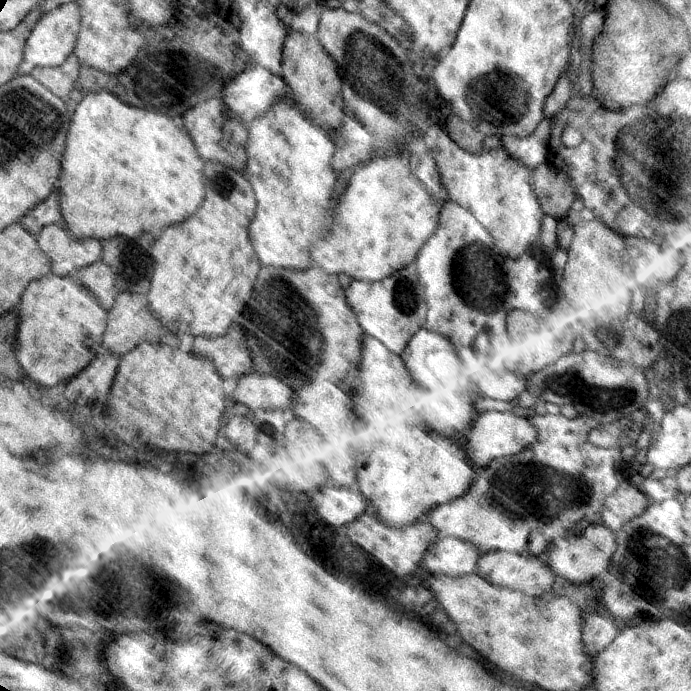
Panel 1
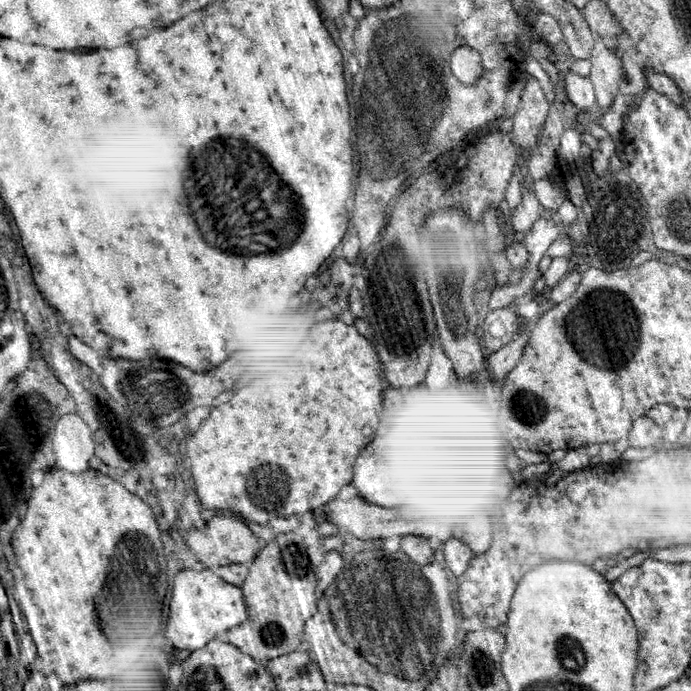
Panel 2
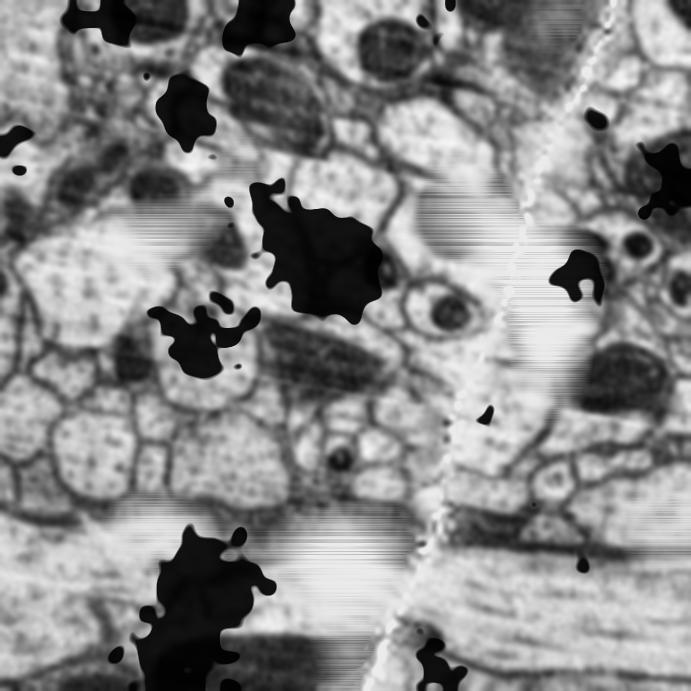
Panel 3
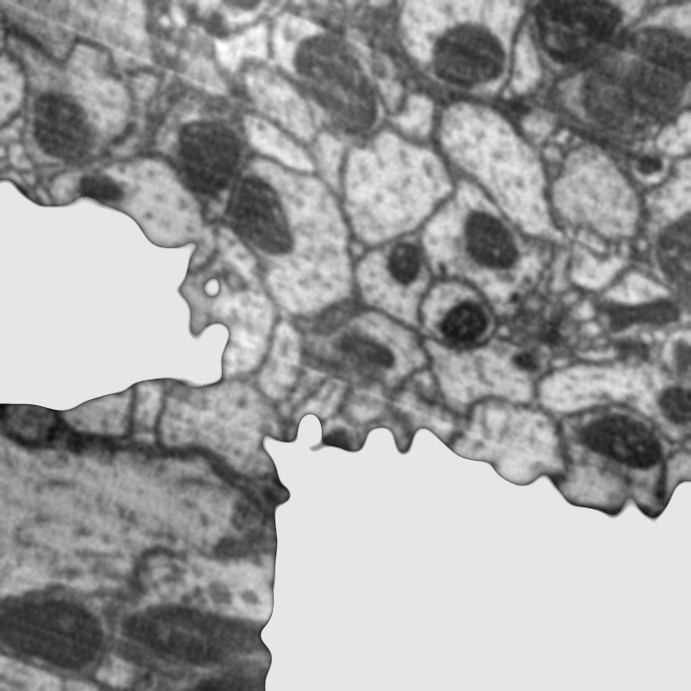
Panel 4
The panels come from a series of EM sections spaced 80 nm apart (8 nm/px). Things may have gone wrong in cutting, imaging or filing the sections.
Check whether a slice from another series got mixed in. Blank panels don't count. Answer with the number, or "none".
2

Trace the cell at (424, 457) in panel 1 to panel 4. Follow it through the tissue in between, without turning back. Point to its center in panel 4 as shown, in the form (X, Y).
(509, 452)

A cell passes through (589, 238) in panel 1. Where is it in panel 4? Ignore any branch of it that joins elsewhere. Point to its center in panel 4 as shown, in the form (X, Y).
(589, 191)

